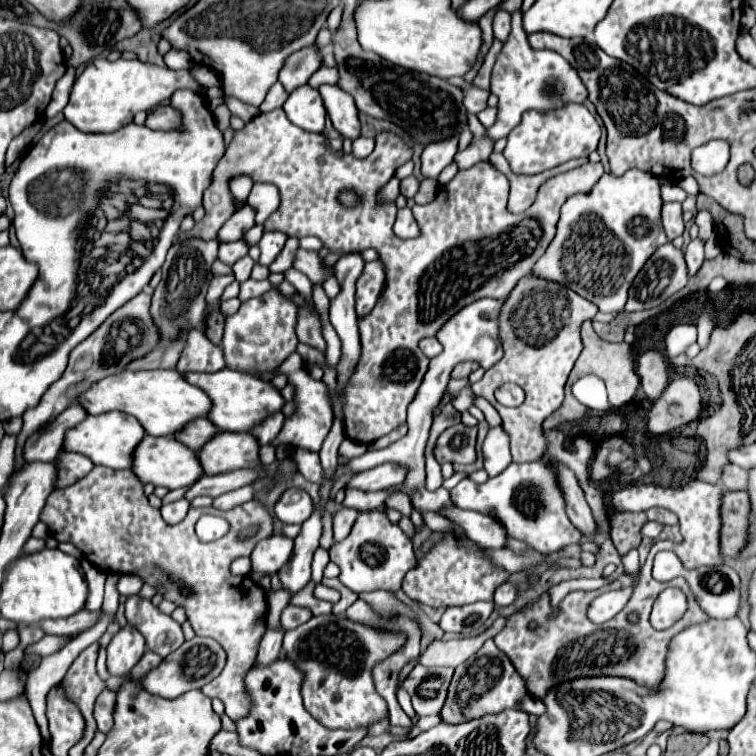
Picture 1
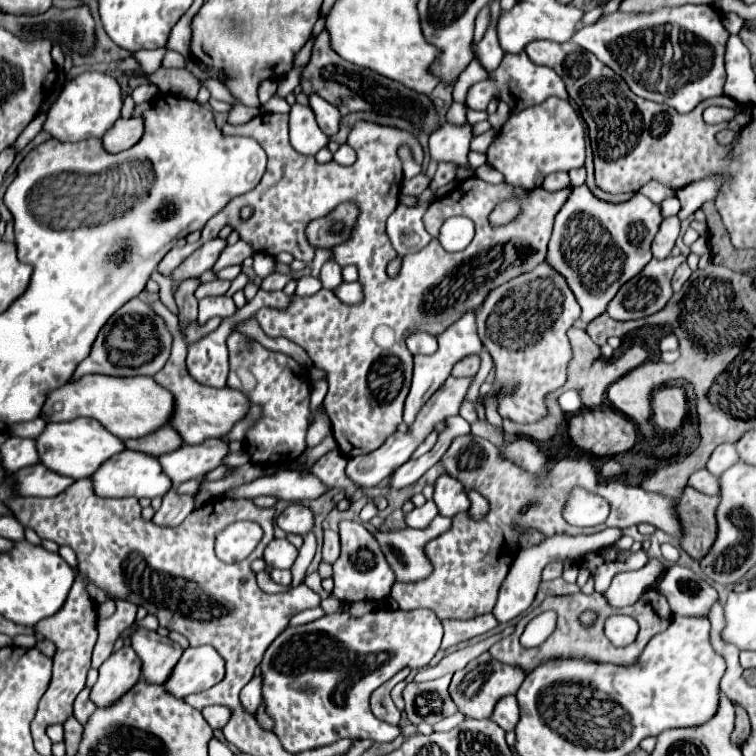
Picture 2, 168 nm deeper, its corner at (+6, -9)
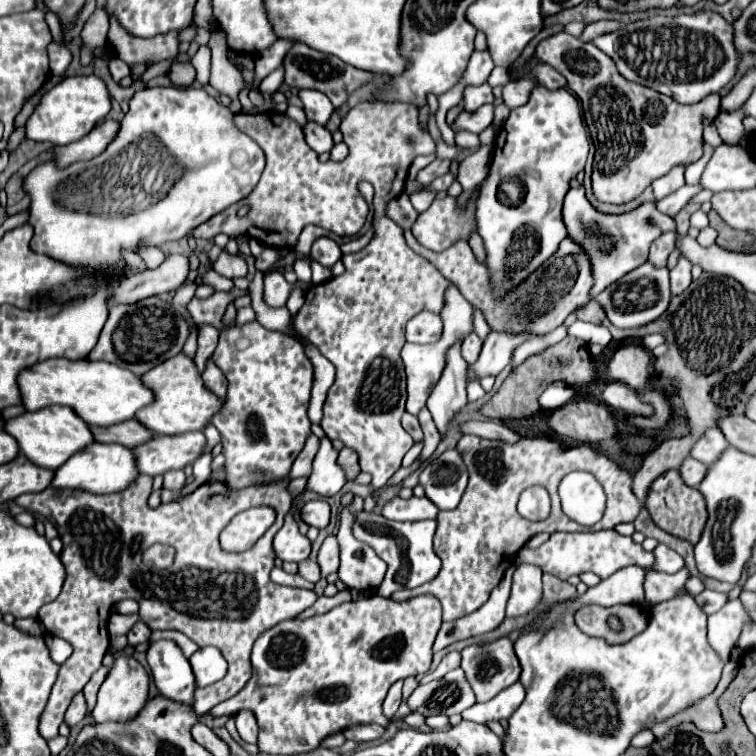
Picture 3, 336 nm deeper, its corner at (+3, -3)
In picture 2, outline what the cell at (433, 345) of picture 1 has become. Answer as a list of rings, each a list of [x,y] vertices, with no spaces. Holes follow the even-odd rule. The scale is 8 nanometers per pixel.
[[[415,331],[407,337],[407,349],[411,353],[423,353],[423,355],[431,355],[437,349],[437,337],[425,331]]]

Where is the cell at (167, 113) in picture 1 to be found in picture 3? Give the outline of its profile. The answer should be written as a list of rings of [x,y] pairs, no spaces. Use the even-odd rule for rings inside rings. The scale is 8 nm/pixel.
[[[106,119],[100,125],[96,125],[84,139],[64,145],[64,147],[56,147],[58,165],[66,167],[74,161],[88,161],[100,155],[112,143],[112,139],[116,139],[118,131],[120,131],[120,123]]]

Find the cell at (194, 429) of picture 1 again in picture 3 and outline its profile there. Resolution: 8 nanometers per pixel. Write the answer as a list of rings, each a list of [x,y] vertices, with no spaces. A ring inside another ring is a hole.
[[[132,419],[128,423],[114,425],[114,427],[92,427],[92,433],[94,433],[94,439],[100,443],[120,443],[130,449],[146,443],[154,435],[148,427],[144,427],[136,419]]]

